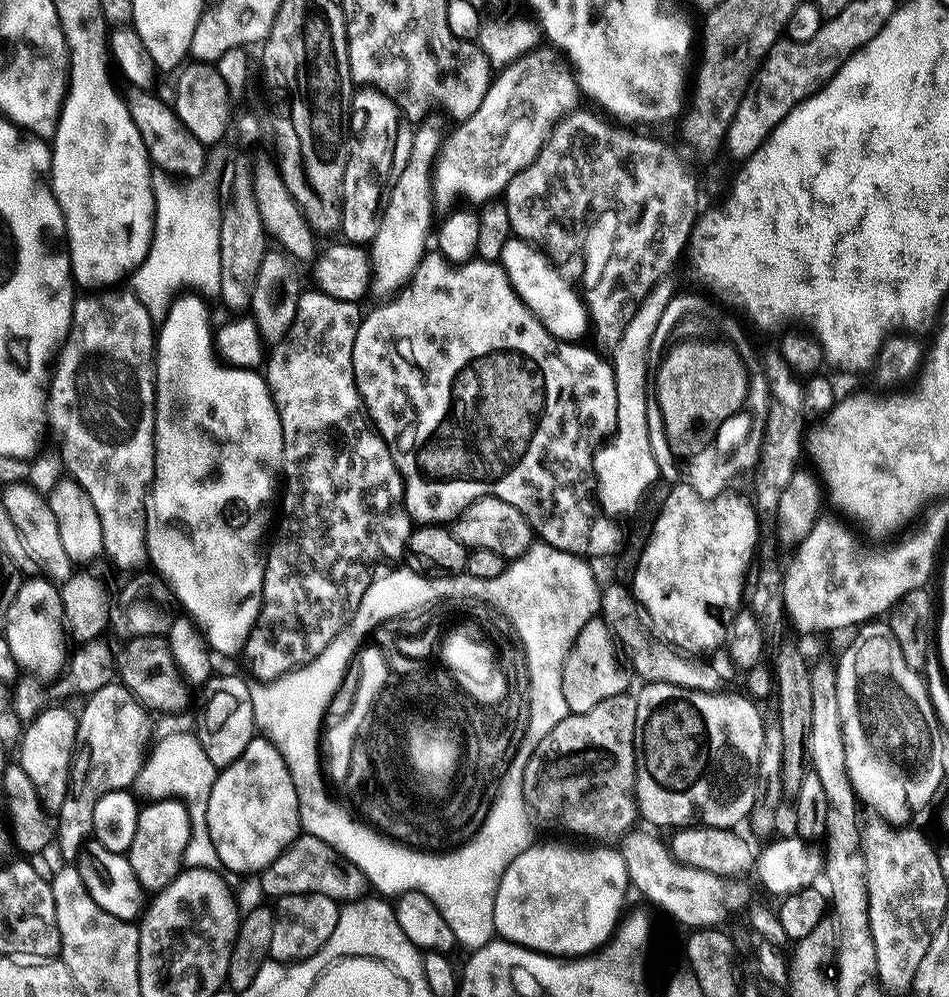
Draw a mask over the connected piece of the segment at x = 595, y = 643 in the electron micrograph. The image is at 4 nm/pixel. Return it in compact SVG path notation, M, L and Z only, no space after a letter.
M593 618L582 626L568 656L564 659L564 669L560 675L562 694L566 698L569 713L590 710L598 706L598 702L602 702L603 699L622 695L628 689L630 672L628 668L626 670L620 665L620 660L616 657L617 644L617 637L603 618Z

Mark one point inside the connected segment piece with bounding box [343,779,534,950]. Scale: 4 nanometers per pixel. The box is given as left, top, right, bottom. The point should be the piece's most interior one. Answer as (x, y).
(463, 886)

